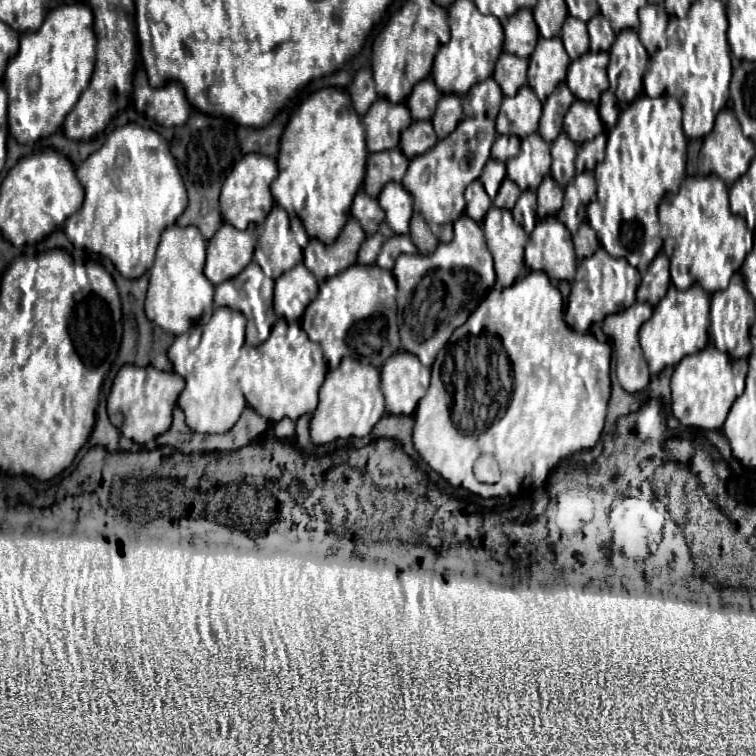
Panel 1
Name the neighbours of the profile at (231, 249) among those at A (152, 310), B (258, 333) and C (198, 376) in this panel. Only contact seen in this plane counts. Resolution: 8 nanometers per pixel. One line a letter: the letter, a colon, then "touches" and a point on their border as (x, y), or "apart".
A: touches (204, 265)
B: touches (234, 276)
C: apart

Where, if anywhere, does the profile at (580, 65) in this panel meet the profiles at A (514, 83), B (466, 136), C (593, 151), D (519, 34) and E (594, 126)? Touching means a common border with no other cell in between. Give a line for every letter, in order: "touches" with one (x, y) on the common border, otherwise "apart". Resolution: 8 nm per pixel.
A: apart
B: apart
C: apart
D: apart
E: touches (586, 101)

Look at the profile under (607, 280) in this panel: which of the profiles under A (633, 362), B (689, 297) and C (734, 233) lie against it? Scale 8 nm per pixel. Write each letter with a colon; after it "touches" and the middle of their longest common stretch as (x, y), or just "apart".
A: touches (619, 312)
B: apart
C: touches (638, 287)

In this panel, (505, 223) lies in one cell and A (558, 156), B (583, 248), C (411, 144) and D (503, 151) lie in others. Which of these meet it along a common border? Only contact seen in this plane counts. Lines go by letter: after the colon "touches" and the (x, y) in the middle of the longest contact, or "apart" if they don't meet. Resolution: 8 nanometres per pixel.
A: apart
B: apart
C: apart
D: apart

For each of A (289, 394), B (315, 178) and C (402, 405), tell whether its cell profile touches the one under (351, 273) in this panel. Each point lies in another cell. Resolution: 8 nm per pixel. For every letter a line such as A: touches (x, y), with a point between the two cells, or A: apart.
A: touches (317, 343)
B: apart
C: touches (389, 358)

